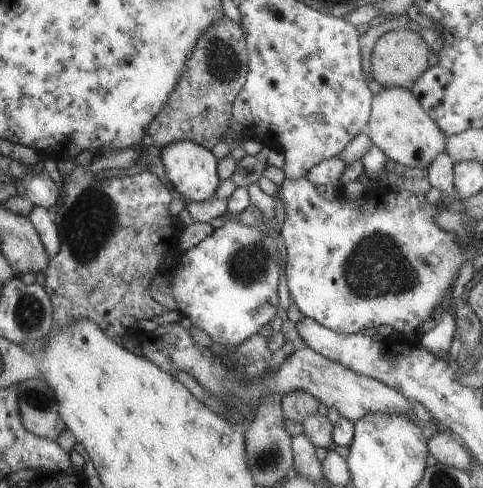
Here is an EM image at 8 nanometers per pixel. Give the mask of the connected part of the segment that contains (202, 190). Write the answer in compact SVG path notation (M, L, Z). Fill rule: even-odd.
M175 141L165 145L160 149L160 161L165 168L165 176L175 192L183 199L199 203L207 201L213 197L217 185L219 185L219 175L217 175L217 159L209 149L191 141Z

